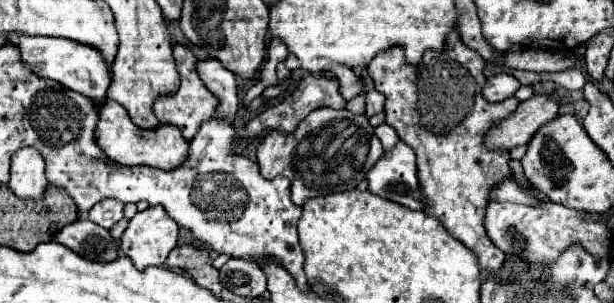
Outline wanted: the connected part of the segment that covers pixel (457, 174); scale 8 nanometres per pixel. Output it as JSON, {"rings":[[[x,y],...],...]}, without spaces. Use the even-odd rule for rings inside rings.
{"rings":[[[455,29],[449,35],[443,53],[429,53],[427,67],[411,67],[405,63],[403,49],[395,47],[387,53],[379,53],[379,57],[369,63],[367,73],[373,79],[375,89],[385,95],[385,123],[391,125],[399,139],[417,155],[423,211],[437,217],[455,239],[467,245],[477,255],[481,269],[495,273],[501,269],[505,253],[487,237],[483,219],[491,189],[511,177],[511,157],[507,149],[487,147],[485,135],[497,121],[509,117],[519,101],[511,97],[503,103],[489,105],[481,97],[485,85],[483,67],[483,57],[467,45],[461,45],[459,31]],[[455,71],[457,75],[451,75]],[[477,97],[481,97],[481,107],[475,107]]]}

